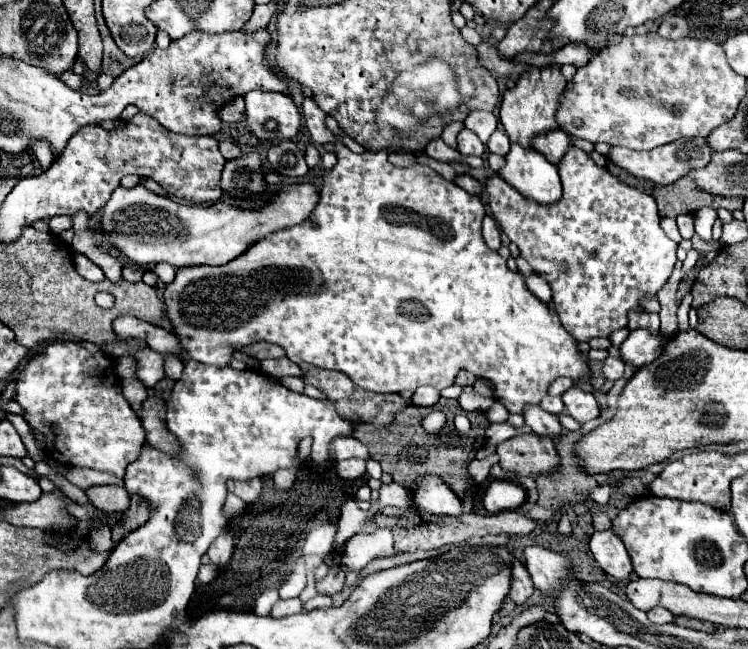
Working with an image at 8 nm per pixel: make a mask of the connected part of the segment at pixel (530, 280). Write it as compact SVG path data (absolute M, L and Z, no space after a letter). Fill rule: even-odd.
M534 273L534 275L528 275L528 277L526 277L526 285L528 285L528 289L530 289L540 301L550 303L552 291L550 291L550 285L548 285L542 277L538 277L536 273Z

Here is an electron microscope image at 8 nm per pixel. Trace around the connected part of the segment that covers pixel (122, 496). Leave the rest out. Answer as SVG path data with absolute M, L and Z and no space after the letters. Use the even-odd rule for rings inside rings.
M94 485L84 489L90 503L108 513L124 513L130 507L130 497L124 487L118 485Z

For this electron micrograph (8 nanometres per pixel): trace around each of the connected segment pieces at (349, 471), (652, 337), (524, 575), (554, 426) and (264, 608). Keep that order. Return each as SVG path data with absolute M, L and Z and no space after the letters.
M346 459L338 463L338 475L342 479L358 479L366 471L366 461L364 459Z
M648 329L630 331L628 339L620 345L622 359L634 363L636 367L644 367L644 365L648 365L660 357L668 339L670 337L662 335L660 331L658 333L650 333Z
M514 561L514 567L512 567L512 589L510 589L512 601L516 605L524 605L532 593L534 593L534 585L532 585L532 579L530 579L526 567L520 561Z
M538 405L528 407L524 413L524 419L526 419L526 425L530 425L532 431L540 437L562 437L564 435L558 417L552 413L546 413Z
M266 589L258 599L256 599L256 605L254 605L254 613L256 615L270 615L270 609L272 605L278 601L278 591L276 589Z

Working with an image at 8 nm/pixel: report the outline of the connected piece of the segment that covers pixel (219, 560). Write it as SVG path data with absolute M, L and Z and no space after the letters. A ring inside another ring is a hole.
M222 533L210 547L208 547L208 557L214 565L226 565L232 557L234 551L234 539L230 533Z

